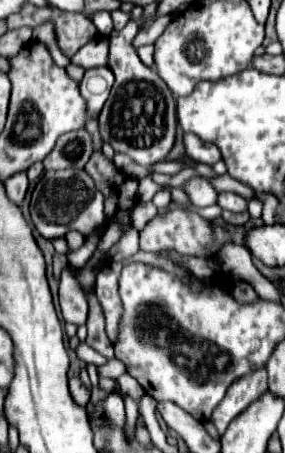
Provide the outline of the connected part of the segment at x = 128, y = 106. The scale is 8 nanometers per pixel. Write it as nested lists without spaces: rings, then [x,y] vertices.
[[[130,22],[120,30],[110,34],[110,62],[108,66],[114,72],[112,92],[98,116],[100,136],[116,152],[128,154],[136,164],[150,166],[166,158],[176,140],[176,100],[172,90],[164,80],[148,66],[142,64],[136,50],[132,48],[132,38],[138,32],[138,22]]]

